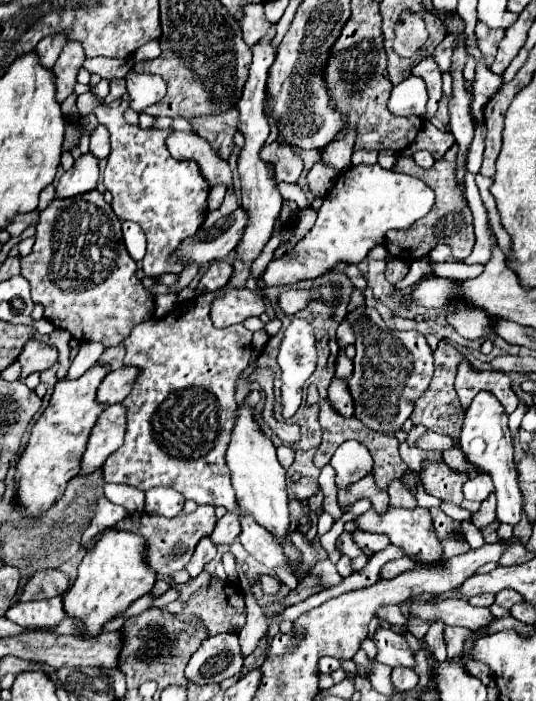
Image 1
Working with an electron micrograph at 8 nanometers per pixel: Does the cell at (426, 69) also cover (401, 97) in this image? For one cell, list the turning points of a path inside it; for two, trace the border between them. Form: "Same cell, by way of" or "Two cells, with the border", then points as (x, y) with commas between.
Two cells, with the border (411, 74), (424, 80), (429, 97)

